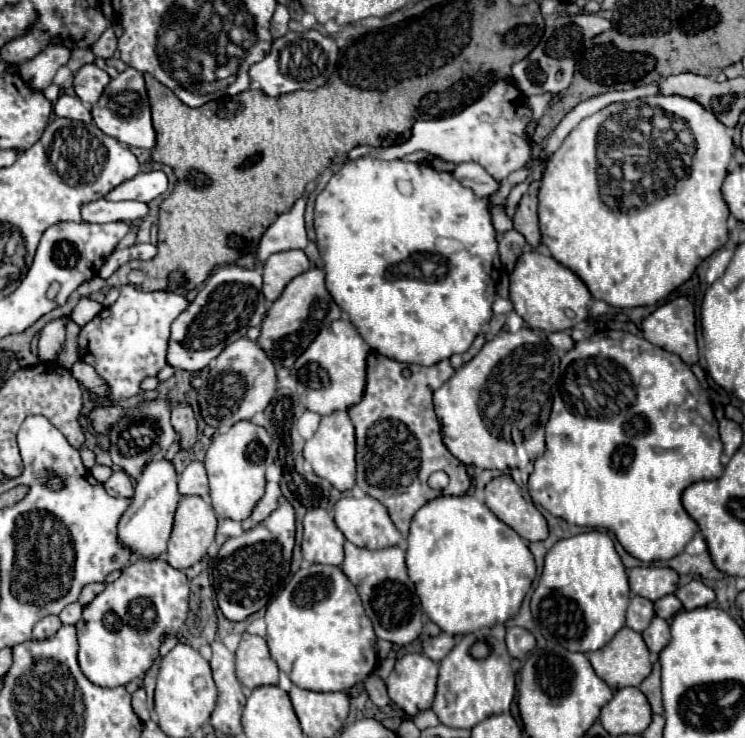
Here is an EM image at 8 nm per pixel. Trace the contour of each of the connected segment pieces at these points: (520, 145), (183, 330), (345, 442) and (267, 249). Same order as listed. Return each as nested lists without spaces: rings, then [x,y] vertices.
[[[495,81],[487,95],[483,95],[477,103],[463,109],[457,115],[451,115],[447,119],[435,119],[435,121],[417,121],[413,127],[413,135],[403,145],[387,147],[387,149],[375,149],[375,147],[355,147],[347,153],[347,161],[359,159],[359,157],[383,157],[387,161],[401,159],[407,153],[413,151],[427,151],[431,155],[437,155],[445,161],[453,163],[465,163],[475,161],[483,165],[497,181],[503,181],[509,173],[521,169],[527,159],[531,159],[531,143],[527,139],[527,123],[531,119],[531,111],[527,107],[525,95],[507,81]]]
[[[237,265],[219,267],[207,279],[195,301],[191,301],[191,305],[173,321],[167,353],[169,365],[191,373],[201,371],[229,343],[245,337],[249,327],[257,327],[265,315],[265,309],[267,305],[261,293],[261,273],[257,269],[241,269]]]
[[[335,411],[331,415],[321,417],[321,425],[315,435],[305,443],[303,455],[305,461],[313,467],[313,471],[319,477],[327,479],[333,487],[337,487],[339,491],[353,489],[356,475],[356,440],[355,429],[347,411]]]
[[[301,197],[291,211],[277,217],[277,221],[261,235],[259,247],[255,253],[257,267],[263,267],[267,257],[279,251],[289,249],[305,249],[307,247],[307,233],[303,223],[305,213],[305,197]]]

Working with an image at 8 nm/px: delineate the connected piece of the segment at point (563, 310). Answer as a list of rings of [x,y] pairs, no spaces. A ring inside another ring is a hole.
[[[527,251],[523,253],[515,269],[511,273],[511,301],[515,305],[515,311],[523,317],[523,321],[531,329],[539,331],[567,331],[575,327],[577,323],[585,321],[593,303],[593,297],[587,289],[587,285],[565,265],[555,261],[551,255],[543,255],[539,251]],[[567,309],[575,313],[575,319],[567,317]]]

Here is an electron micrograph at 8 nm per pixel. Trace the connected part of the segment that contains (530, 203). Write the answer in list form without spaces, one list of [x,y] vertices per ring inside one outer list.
[[[533,183],[529,191],[521,197],[521,203],[513,215],[515,229],[525,235],[531,247],[539,247],[541,241],[539,221],[537,221],[537,191],[539,191],[539,183]]]

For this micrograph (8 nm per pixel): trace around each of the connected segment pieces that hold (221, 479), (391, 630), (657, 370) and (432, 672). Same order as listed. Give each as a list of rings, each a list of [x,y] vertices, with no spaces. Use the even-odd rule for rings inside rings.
[[[251,421],[235,423],[227,433],[219,433],[211,439],[205,457],[205,469],[209,475],[211,503],[219,517],[243,521],[251,515],[265,489],[265,447],[257,439],[257,425]]]
[[[345,543],[345,561],[341,565],[343,573],[357,587],[363,607],[373,621],[375,633],[379,639],[407,645],[421,635],[421,601],[415,593],[415,585],[407,575],[405,551],[401,547],[387,547],[379,551],[361,549],[353,543]]]
[[[607,331],[579,341],[561,359],[561,373],[569,393],[553,397],[551,417],[545,429],[547,451],[535,459],[535,469],[529,475],[529,493],[535,505],[541,505],[551,515],[579,527],[603,527],[619,539],[633,557],[641,561],[671,559],[697,533],[697,523],[685,511],[681,493],[697,481],[719,479],[723,445],[717,431],[713,407],[691,367],[651,345],[647,339]],[[625,445],[633,449],[633,459],[615,465],[615,451]]]
[[[407,653],[401,659],[397,659],[395,669],[387,677],[387,689],[389,689],[391,701],[411,717],[417,715],[419,711],[429,709],[433,703],[433,697],[435,697],[437,669],[439,669],[439,665],[421,653]]]

